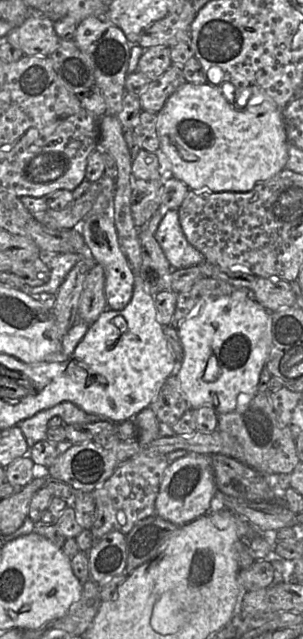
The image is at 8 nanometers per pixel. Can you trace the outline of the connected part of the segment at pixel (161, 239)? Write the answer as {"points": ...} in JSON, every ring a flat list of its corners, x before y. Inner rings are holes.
{"points":[[171,209,166,212,154,238,172,268,184,269,205,260,204,255,187,241,180,225,178,210]]}

